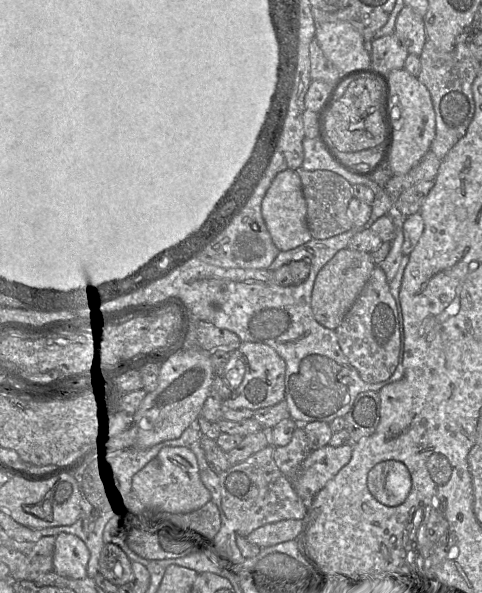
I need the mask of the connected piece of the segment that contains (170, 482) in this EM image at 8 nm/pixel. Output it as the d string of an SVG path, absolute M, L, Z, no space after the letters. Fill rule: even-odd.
M164 447L142 469L135 472L131 491L142 501L162 509L199 509L211 500L209 491L202 483L195 454L186 447Z

